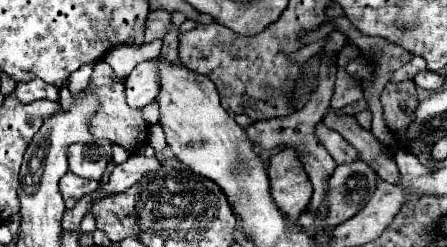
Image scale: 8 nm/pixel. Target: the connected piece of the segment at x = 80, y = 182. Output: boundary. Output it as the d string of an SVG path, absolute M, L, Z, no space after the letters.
M65 173L65 175L61 177L61 181L59 181L59 191L61 191L63 199L69 199L69 197L81 199L81 197L87 195L87 193L93 193L97 187L99 187L97 181L79 179L79 177L73 175L73 173Z

